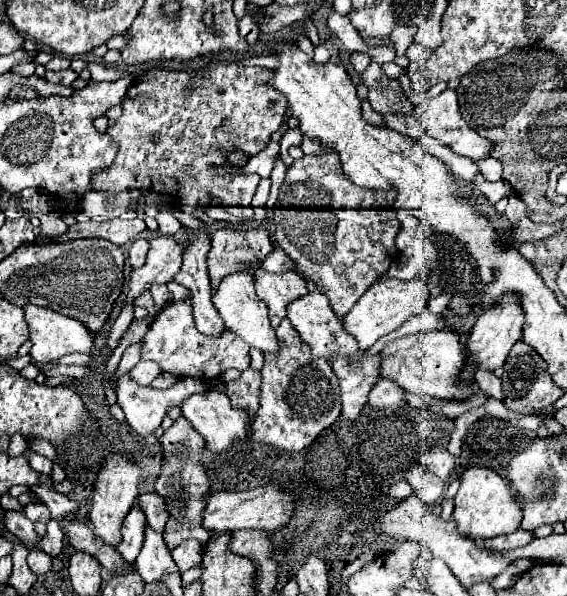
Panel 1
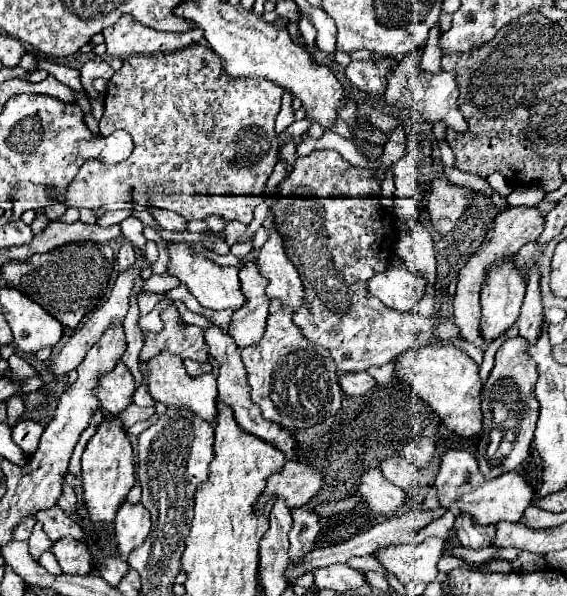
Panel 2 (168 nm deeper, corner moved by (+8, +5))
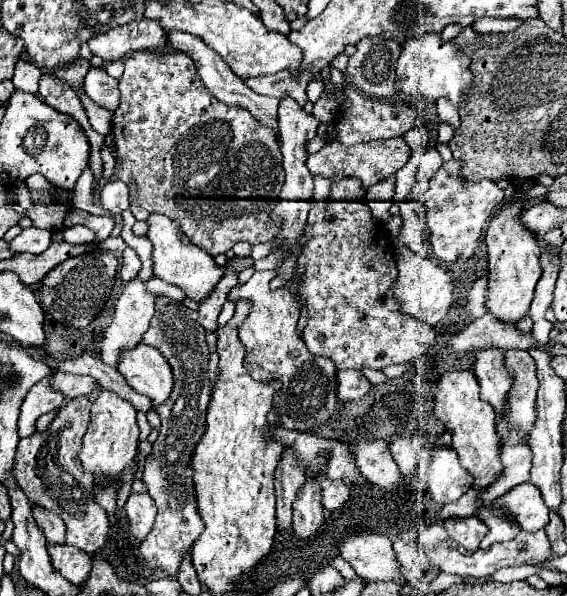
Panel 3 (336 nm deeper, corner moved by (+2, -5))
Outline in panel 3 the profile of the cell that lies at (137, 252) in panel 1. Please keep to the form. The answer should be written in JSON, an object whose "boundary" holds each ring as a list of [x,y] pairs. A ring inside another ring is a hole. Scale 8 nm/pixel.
{"boundary":[[[126,249],[124,251],[124,257],[122,257],[122,269],[120,269],[120,275],[124,281],[130,281],[138,275],[142,263],[138,259],[138,255],[134,253],[134,249]]]}

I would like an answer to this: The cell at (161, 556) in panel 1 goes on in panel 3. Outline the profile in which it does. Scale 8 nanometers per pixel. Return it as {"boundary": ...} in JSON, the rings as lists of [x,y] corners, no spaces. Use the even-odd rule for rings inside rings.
{"boundary":[[[132,493],[124,505],[124,513],[128,519],[130,535],[138,543],[142,543],[154,525],[154,517],[156,517],[154,501],[150,499],[148,493]]]}

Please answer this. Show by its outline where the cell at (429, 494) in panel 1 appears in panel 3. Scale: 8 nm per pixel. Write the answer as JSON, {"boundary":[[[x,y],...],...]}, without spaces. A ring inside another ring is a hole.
{"boundary":[[[360,441],[352,445],[350,451],[356,455],[356,465],[360,467],[362,475],[370,483],[376,483],[378,487],[384,487],[384,489],[394,489],[400,483],[402,473],[396,461],[392,459],[386,443]]]}

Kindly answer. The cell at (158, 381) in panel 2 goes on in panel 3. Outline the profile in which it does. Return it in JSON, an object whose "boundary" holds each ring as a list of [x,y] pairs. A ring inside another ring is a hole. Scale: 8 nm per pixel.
{"boundary":[[[140,343],[138,347],[124,351],[118,371],[134,391],[150,397],[156,407],[168,401],[174,387],[174,375],[170,363],[156,347]]]}

